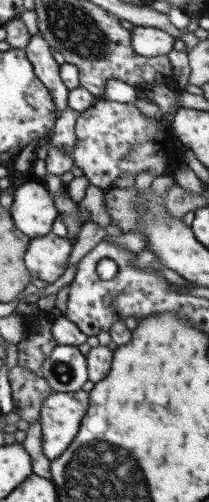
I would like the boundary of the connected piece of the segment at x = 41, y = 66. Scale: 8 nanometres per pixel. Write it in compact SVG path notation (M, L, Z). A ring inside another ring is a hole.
M33 34L24 50L27 59L34 67L35 75L51 93L53 103L55 103L55 111L60 116L68 108L68 90L59 75L60 65L55 62L49 48L50 45L43 39L43 36Z

